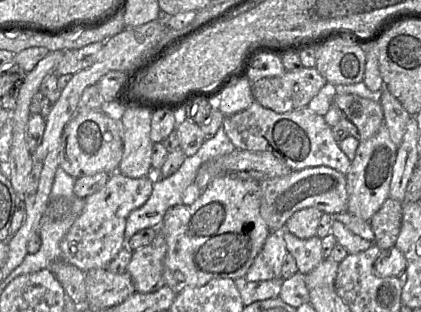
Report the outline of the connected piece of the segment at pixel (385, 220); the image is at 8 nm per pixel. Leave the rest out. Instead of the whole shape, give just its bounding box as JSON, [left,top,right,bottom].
[370,198,403,250]

